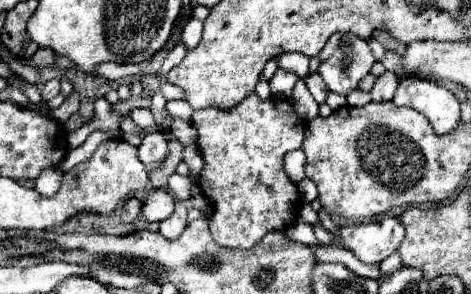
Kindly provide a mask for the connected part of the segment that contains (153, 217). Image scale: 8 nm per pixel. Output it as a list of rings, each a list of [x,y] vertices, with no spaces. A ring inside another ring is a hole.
[[[150,189],[146,201],[142,203],[142,211],[146,213],[146,221],[164,221],[174,211],[174,197],[166,189]]]

